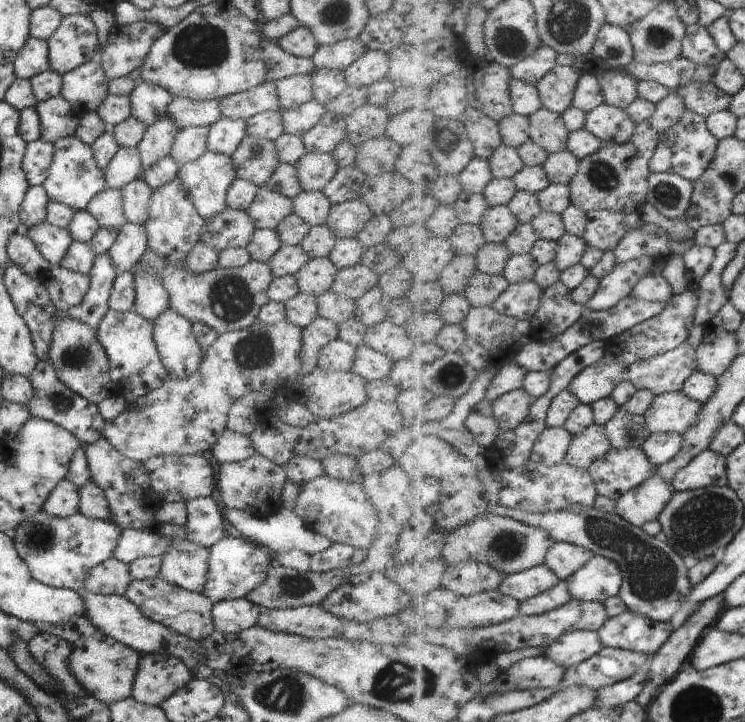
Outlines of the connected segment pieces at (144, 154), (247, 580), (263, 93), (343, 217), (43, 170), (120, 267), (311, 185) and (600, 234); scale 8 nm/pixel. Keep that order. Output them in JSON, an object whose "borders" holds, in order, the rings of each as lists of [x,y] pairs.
{"borders":[[[[166,115],[145,130],[142,140],[137,144],[140,152],[140,166],[142,166],[142,174],[138,180],[144,178],[144,172],[148,170],[148,166],[156,164],[158,160],[170,154],[172,142],[178,131],[178,126]]],[[[226,535],[210,549],[208,560],[208,574],[204,586],[204,596],[210,598],[213,603],[244,598],[251,594],[260,584],[264,584],[270,566],[273,566],[270,556],[266,554],[264,547],[252,544],[246,538],[236,538]]],[[[264,81],[256,88],[218,99],[220,118],[247,119],[264,111],[278,111],[280,100],[274,81]]],[[[359,198],[351,201],[331,204],[326,225],[337,239],[352,239],[357,232],[364,230],[372,218],[370,208]]],[[[36,139],[25,146],[22,166],[29,186],[42,186],[53,159],[53,143]]],[[[126,221],[118,232],[116,242],[112,244],[107,253],[114,264],[116,274],[119,275],[125,272],[130,273],[148,249],[145,226]]],[[[307,152],[294,165],[303,191],[321,191],[338,169],[331,153]]],[[[594,209],[588,213],[589,246],[604,251],[615,251],[630,230],[642,224],[641,213],[616,212],[610,209]]]]}

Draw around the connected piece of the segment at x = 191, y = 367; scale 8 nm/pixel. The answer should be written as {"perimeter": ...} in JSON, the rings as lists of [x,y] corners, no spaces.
{"perimeter":[[[164,310],[152,320],[152,338],[170,377],[186,380],[194,374],[203,359],[203,349],[196,340],[191,322],[176,310]]]}

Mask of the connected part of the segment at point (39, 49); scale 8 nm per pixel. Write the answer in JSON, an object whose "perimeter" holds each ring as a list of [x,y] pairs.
{"perimeter":[[[28,37],[28,42],[22,46],[13,62],[16,78],[30,80],[50,69],[47,48],[47,41]]]}

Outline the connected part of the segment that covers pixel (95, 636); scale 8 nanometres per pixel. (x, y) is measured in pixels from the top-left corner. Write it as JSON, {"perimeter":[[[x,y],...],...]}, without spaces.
{"perimeter":[[[78,616],[74,622],[66,622],[62,626],[50,626],[46,633],[70,644],[72,652],[68,658],[68,670],[86,690],[86,694],[104,703],[118,702],[131,696],[140,662],[140,654],[136,650],[102,634],[86,616]]]}

